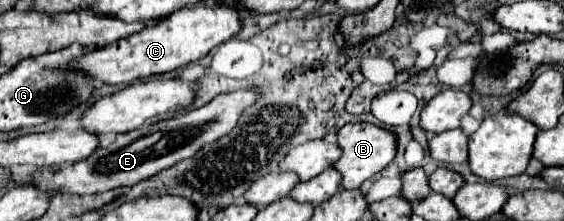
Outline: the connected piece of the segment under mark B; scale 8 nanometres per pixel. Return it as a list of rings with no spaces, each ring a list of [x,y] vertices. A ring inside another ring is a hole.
[[[368,122],[342,126],[338,130],[338,146],[342,150],[342,156],[332,164],[332,168],[340,172],[340,176],[342,176],[340,188],[344,188],[344,190],[360,188],[360,184],[364,180],[368,180],[370,176],[384,170],[396,156],[396,136],[392,132],[382,130]]]

